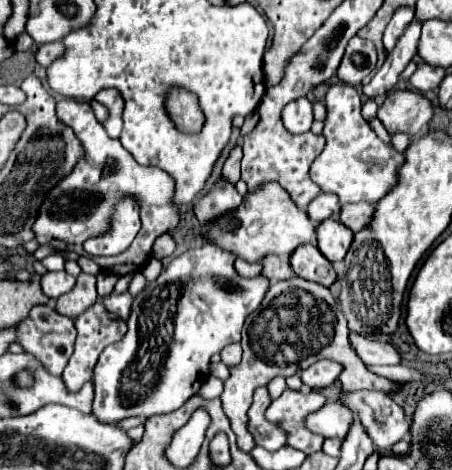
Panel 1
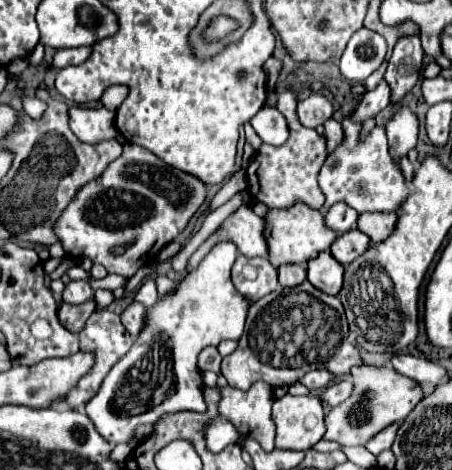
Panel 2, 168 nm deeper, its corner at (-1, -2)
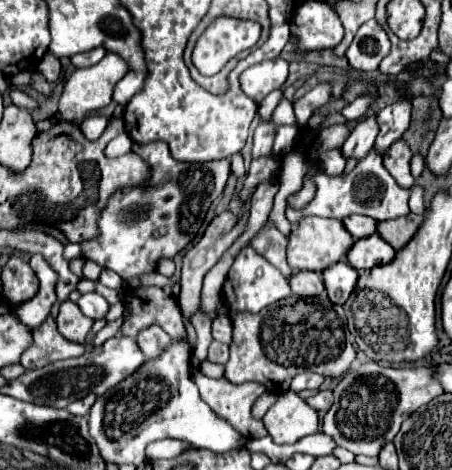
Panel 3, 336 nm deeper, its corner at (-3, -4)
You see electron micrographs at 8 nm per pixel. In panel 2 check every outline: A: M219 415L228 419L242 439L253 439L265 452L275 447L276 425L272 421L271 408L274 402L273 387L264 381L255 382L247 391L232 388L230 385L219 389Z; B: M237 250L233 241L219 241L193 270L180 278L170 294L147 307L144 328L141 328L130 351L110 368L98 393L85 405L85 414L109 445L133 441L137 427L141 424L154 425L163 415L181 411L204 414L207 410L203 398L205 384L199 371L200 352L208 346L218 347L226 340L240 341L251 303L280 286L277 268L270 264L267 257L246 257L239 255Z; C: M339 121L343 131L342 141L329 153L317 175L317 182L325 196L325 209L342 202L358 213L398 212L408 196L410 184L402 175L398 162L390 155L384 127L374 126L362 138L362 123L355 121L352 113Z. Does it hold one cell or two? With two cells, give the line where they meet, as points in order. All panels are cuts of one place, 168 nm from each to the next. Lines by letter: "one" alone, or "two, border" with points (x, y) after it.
A: one
B: two, border (238, 254), (230, 268), (230, 279), (233, 285), (250, 303)
C: one

